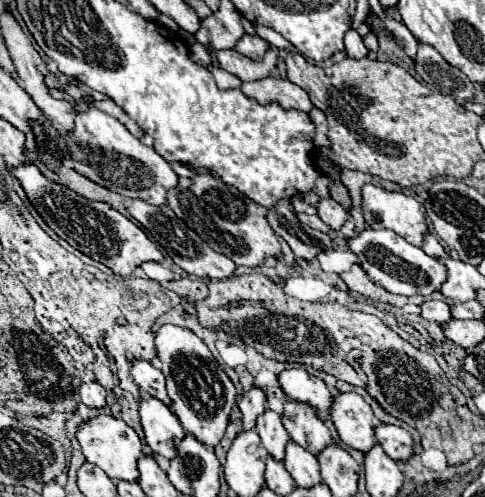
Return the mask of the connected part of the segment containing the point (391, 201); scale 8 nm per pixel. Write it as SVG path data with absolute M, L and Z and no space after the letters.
M363 187L363 215L373 229L393 229L415 247L423 247L427 219L423 205L401 191L385 191L383 187Z

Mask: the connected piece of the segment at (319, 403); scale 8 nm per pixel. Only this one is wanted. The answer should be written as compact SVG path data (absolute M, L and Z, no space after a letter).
M287 369L279 375L279 383L291 399L307 403L317 413L329 415L333 405L333 395L319 377L307 373L305 369Z

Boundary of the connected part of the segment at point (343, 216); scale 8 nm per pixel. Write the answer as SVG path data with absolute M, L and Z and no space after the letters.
M331 197L321 199L317 211L319 211L319 217L323 219L323 223L327 223L329 229L335 231L335 233L337 233L337 231L343 227L343 223L349 219L349 211L345 211L345 209L343 209L337 201L333 201Z

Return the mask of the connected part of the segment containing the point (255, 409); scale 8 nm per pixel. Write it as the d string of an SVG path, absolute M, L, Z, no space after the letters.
M249 389L241 401L239 401L239 409L243 413L241 421L243 421L243 429L249 431L255 427L255 419L265 411L265 393L261 389Z

